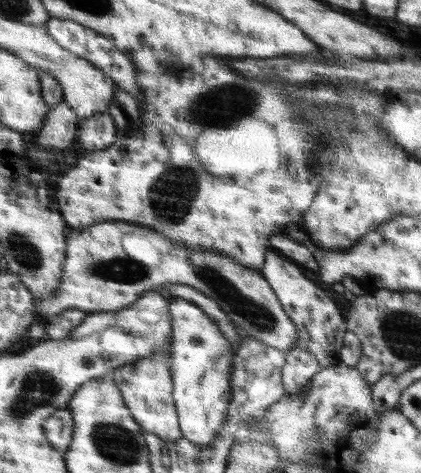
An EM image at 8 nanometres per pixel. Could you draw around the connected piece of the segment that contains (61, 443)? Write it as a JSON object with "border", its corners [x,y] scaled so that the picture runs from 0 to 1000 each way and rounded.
{"border":[[[166,863],[135,869],[105,894],[107,918],[114,932],[143,953],[157,956],[171,937],[181,915],[181,884]]]}

